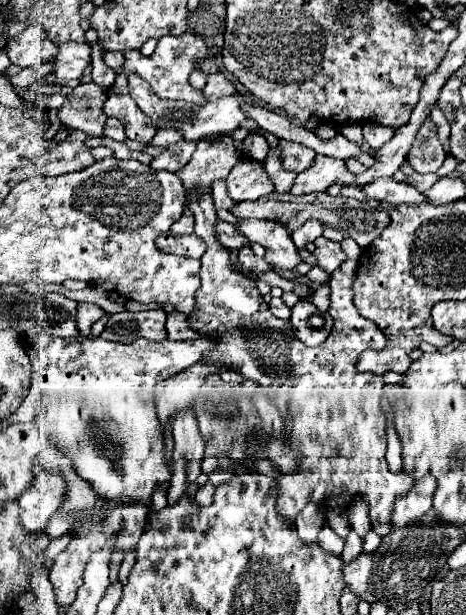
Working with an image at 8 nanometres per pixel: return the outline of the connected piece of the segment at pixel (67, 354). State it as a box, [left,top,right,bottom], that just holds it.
[35,338,213,506]

